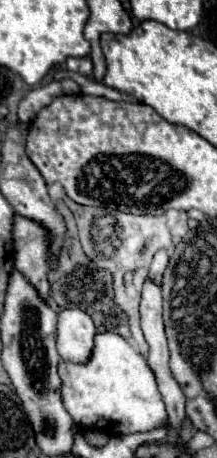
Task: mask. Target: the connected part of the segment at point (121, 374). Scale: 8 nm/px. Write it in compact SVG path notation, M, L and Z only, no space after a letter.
M105 332L95 336L91 360L85 366L61 362L63 402L75 424L105 430L107 434L135 434L167 426L167 412L157 390L157 380L147 360L119 334Z

